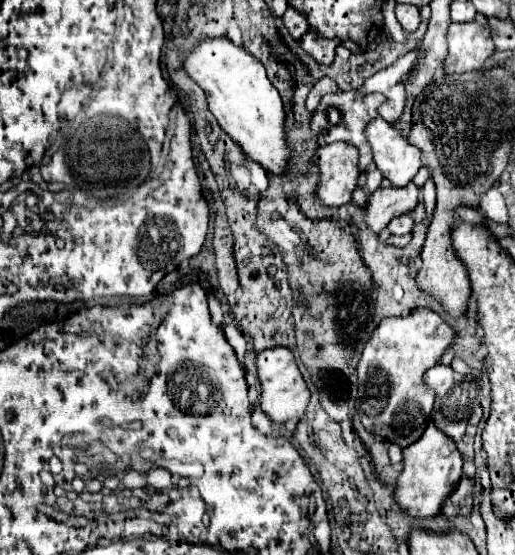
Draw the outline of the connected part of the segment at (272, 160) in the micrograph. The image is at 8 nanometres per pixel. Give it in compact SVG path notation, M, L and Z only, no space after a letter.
M207 38L187 56L185 72L205 90L209 110L243 154L273 176L289 172L291 148L287 144L283 102L259 60L227 38Z

